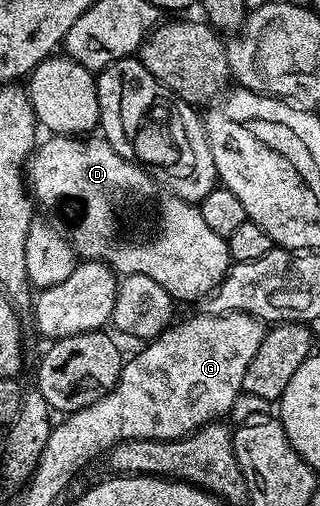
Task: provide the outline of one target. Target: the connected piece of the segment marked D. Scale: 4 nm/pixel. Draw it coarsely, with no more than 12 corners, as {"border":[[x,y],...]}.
{"border":[[102,136],[26,163],[77,255],[177,303],[228,275],[227,241]]}

